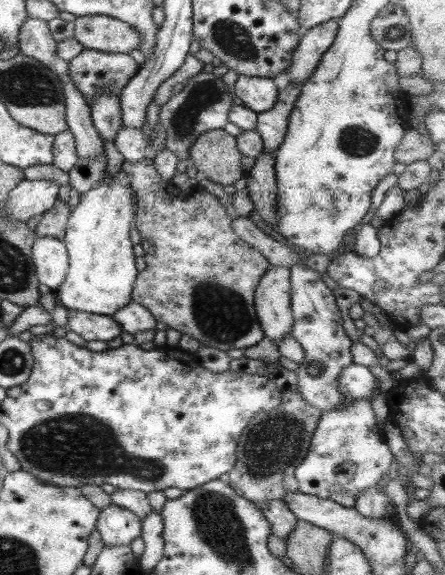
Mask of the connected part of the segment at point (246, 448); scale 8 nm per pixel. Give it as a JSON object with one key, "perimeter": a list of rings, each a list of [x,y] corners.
{"perimeter":[[[236,358],[229,362],[229,369],[232,372],[241,370],[246,374],[264,376],[264,378],[271,380],[276,386],[276,390],[280,392],[280,405],[278,407],[274,410],[259,412],[250,419],[236,445],[236,462],[223,476],[228,485],[240,490],[242,498],[260,509],[264,500],[282,501],[289,492],[299,492],[293,472],[296,466],[301,463],[305,452],[308,452],[309,436],[312,436],[312,431],[322,411],[304,402],[304,398],[296,390],[296,371],[287,370],[278,362],[267,363]]]}

